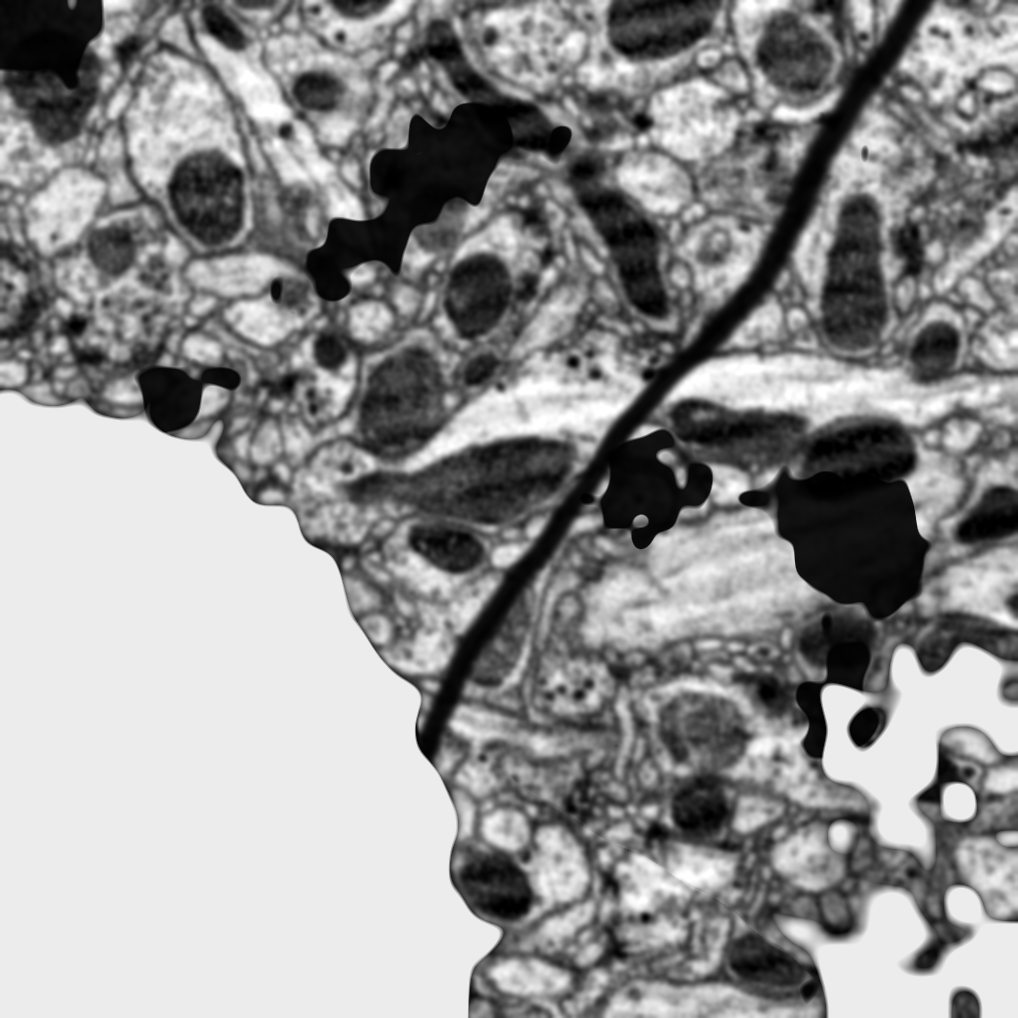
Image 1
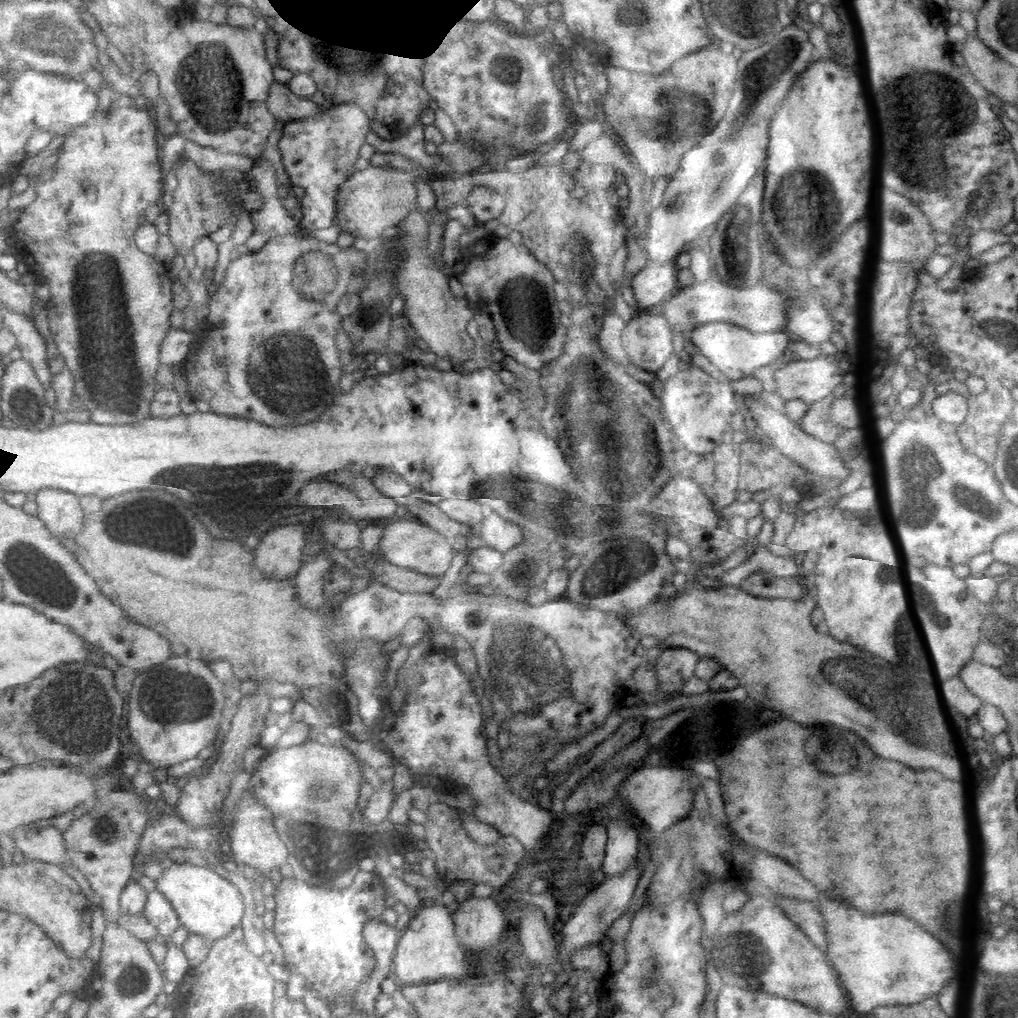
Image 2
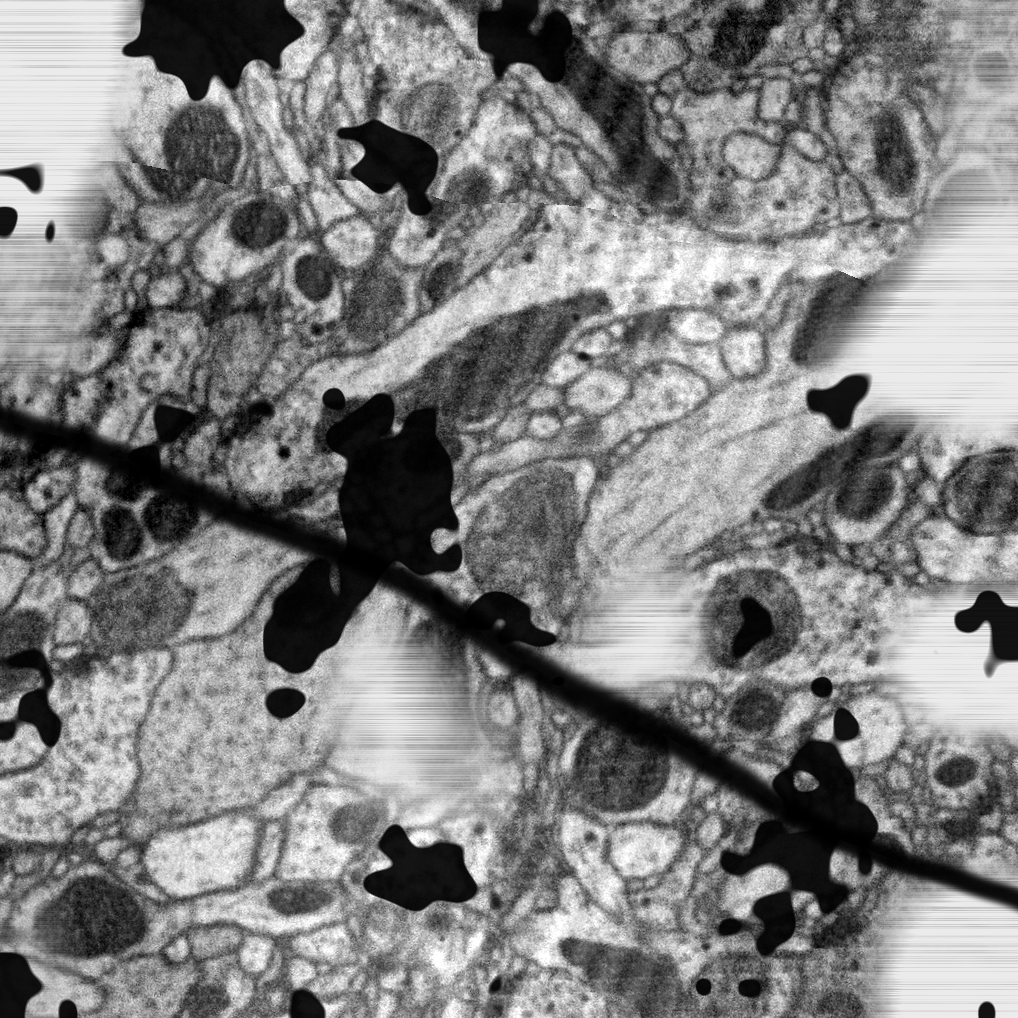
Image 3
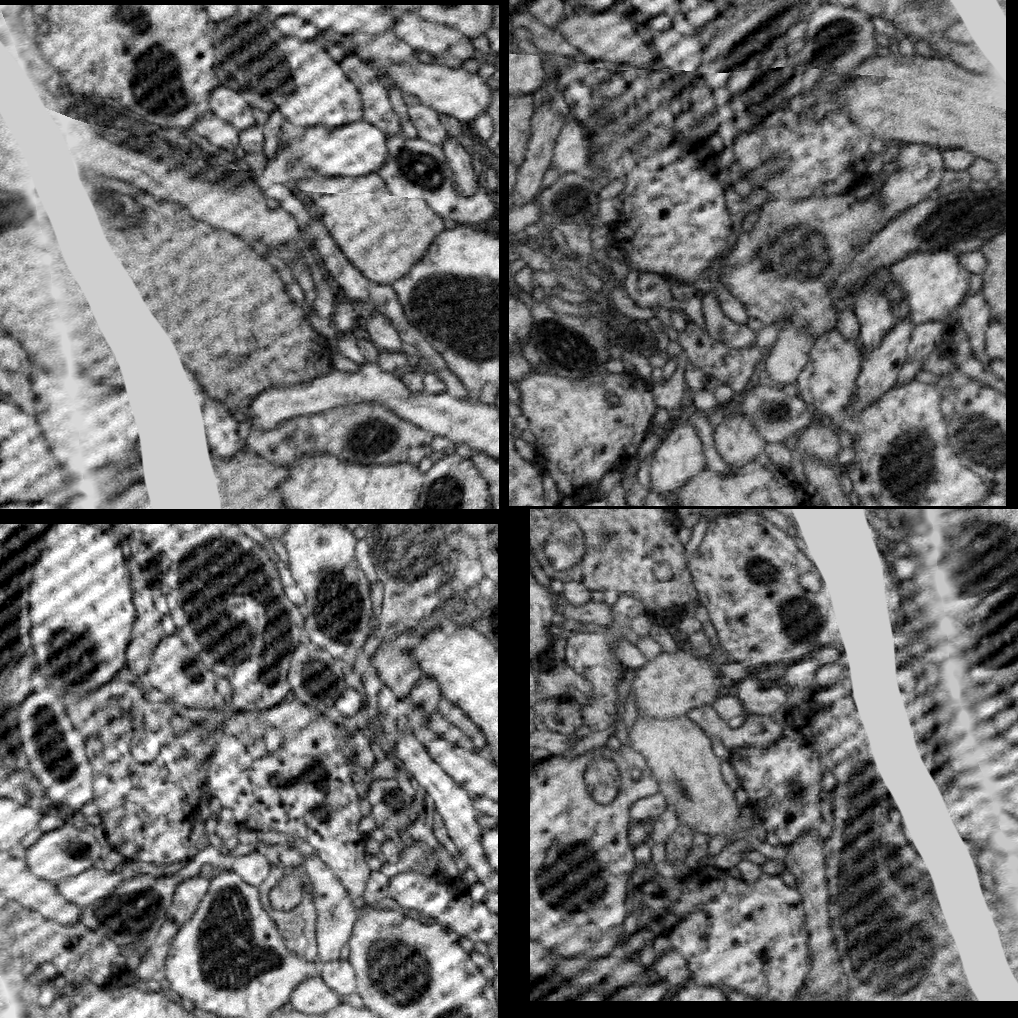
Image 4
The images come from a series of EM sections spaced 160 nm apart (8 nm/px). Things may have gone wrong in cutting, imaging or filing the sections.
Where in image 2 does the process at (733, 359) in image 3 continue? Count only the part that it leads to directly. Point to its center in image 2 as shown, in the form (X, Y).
(280, 555)

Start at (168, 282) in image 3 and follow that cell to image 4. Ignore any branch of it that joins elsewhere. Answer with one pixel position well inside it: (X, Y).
(59, 853)

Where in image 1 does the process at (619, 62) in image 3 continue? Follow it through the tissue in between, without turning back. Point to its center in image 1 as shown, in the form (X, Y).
(659, 185)

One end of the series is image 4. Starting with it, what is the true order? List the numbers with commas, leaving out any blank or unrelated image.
4, 2, 1, 3

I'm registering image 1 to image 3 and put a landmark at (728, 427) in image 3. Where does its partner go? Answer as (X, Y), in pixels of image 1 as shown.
(696, 547)

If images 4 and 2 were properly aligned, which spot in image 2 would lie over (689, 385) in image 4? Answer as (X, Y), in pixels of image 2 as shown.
(430, 883)

